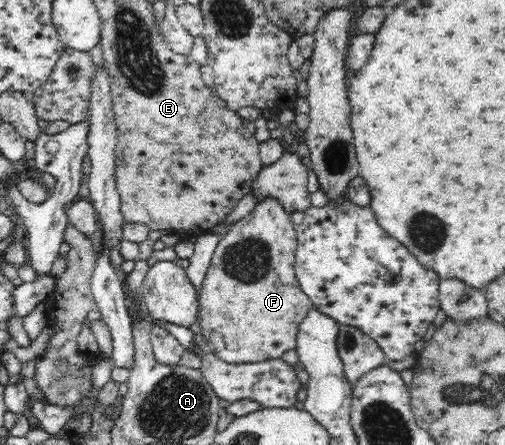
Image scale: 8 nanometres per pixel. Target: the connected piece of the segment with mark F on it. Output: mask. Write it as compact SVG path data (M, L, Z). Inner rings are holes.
M274 196L260 199L247 218L228 227L214 251L202 286L197 290L200 304L198 323L202 327L206 352L228 364L244 364L281 359L284 353L296 350L300 323L312 307L295 275L296 247L297 233L291 214Z

